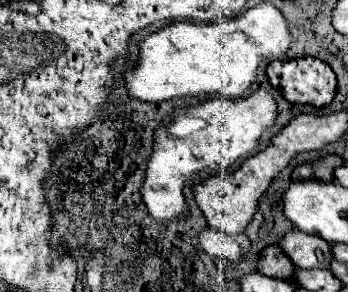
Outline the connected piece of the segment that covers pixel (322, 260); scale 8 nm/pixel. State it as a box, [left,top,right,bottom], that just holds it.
[280,230,332,268]

